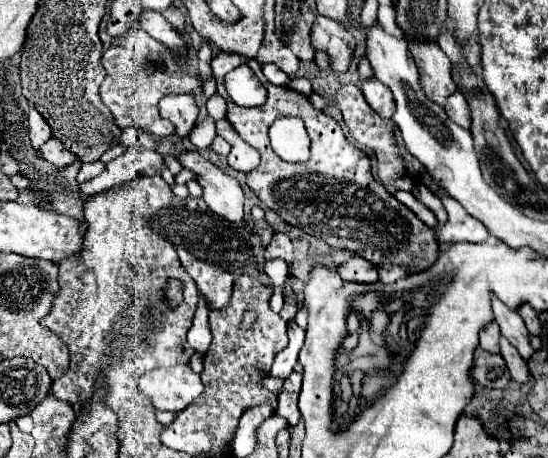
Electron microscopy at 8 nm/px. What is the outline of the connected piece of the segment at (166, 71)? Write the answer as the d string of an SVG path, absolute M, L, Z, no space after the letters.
M135 24L125 36L121 36L121 40L113 40L111 48L103 52L101 64L107 70L107 76L101 84L101 100L115 116L119 128L127 128L131 118L133 126L139 126L157 138L175 132L173 124L159 116L157 102L171 92L195 90L199 78L193 74L193 66L189 62L179 64L169 48L153 40L145 30L141 30L139 24Z

